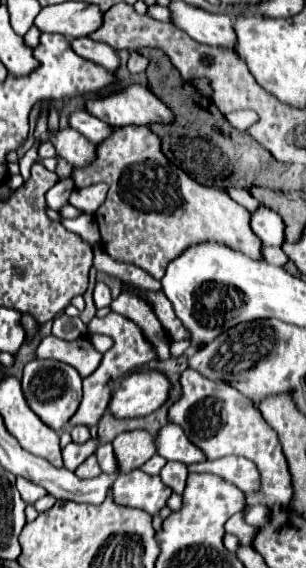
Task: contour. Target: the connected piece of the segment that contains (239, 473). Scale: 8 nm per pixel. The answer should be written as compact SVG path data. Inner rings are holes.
M224 456L218 460L204 460L190 464L188 472L212 472L224 480L236 484L242 492L254 492L260 488L260 476L256 466L242 456Z

